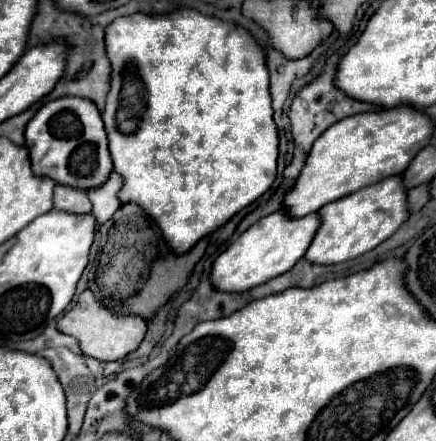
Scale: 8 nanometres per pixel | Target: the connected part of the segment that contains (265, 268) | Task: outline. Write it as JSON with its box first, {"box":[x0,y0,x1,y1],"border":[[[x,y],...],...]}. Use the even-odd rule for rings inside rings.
{"box":[211,209,319,291],"border":[[[279,209],[263,219],[259,219],[255,225],[251,225],[245,233],[241,233],[227,251],[223,251],[211,271],[211,281],[215,289],[221,291],[247,291],[255,285],[261,285],[269,281],[271,277],[283,275],[289,271],[307,251],[311,245],[311,239],[315,237],[315,231],[319,229],[319,213],[311,213],[305,217],[289,217],[285,209]]]}

